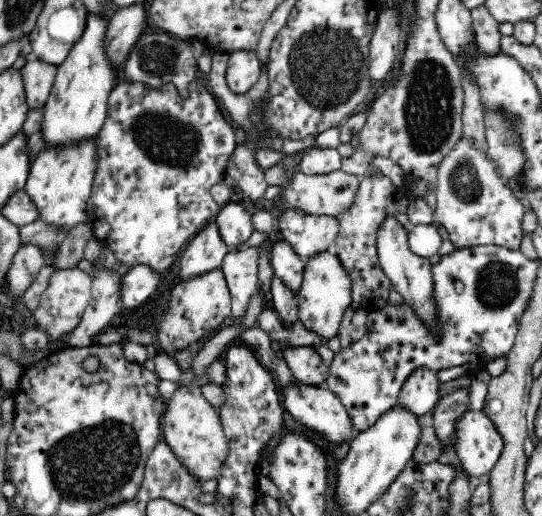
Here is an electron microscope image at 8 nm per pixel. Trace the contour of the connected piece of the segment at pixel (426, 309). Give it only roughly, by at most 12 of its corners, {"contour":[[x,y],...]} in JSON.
{"contour":[[387,216],[377,236],[384,274],[439,339],[433,266],[411,252],[407,229]]}

